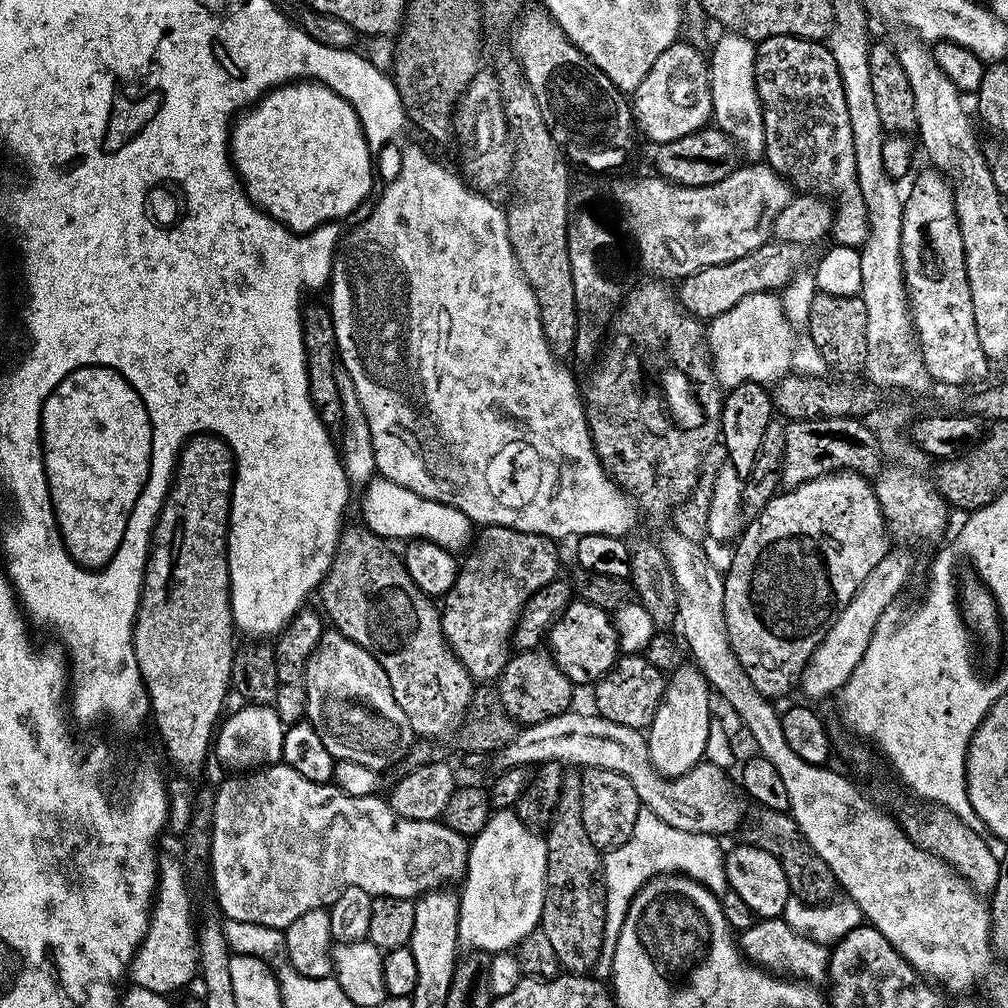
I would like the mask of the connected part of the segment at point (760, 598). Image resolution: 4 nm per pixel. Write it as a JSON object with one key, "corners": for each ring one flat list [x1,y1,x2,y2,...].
{"corners":[[847,470,819,476,810,482,800,484,797,488,781,491,773,500,766,502,766,506,761,512,755,513,749,520,752,521,749,524,747,521,746,527,735,541,736,553,733,554,732,561,728,564,728,572,723,573,726,630,730,638,730,646,738,658,738,662,742,662,742,670,746,670,750,682,754,682,756,689,764,696,777,698,776,696,782,695,791,684,793,687,799,681,805,666,808,665,808,659,812,657,814,650,822,642,822,638,826,638,832,623,854,598,854,594,860,589,862,582,866,582,866,576,870,574,870,570,874,570,874,566,878,566,878,562,882,562,882,558,888,553,890,547,890,529,887,521,884,520,884,511,880,508,875,487,870,483,869,477]]}

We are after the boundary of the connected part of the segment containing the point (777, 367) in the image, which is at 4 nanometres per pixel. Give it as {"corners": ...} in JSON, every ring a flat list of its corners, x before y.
{"corners":[[776,292,746,294,738,306,707,321,707,351,711,363,716,363,717,382,724,390,737,388,740,384,776,384,793,371,792,330,794,324,784,315,781,297]]}

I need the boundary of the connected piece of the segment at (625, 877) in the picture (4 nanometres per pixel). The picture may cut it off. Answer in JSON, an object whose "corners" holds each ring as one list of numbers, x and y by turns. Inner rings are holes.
{"corners":[[641,807,638,818,634,822,634,830,626,842,617,848,609,848,603,853,604,889,606,890,606,922,604,923,604,941,600,957,594,969,597,980,607,981,612,974,612,959,618,942,618,934,622,934,622,922,626,922,626,914,632,899,644,884,649,884,656,876,688,876,696,880,706,890,710,890,720,898,729,890,724,865,725,849,720,849,721,842,710,833,687,833,662,822,661,818,648,808]]}

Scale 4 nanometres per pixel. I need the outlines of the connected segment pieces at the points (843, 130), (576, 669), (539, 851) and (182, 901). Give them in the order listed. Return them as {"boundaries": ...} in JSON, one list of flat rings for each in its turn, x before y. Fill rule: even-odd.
{"boundaries":[[[794,35,772,36,760,42,756,47,755,60,755,86,758,90,760,104,763,106,763,134,764,134,764,160,781,177,788,181,799,193,810,193,835,200,840,204,835,205,832,226,830,231,833,243,838,246,860,249,869,236,868,211,865,206,865,198,858,186,857,156,854,154,853,126,850,125,850,114,846,105,845,87,842,86,841,72,834,56,825,43,817,40,808,40]],[[580,598,573,599,564,613,552,623,546,637,546,648,558,670,562,670,562,674,566,674,566,678,576,686,595,685,614,667,621,655,616,625,610,612]],[[497,809,487,820,486,826,471,839,467,870,458,899,459,938,463,947,489,954,505,953,515,949,522,938,537,931,545,905,545,876,548,843,535,829,524,824,515,809]],[[164,857,158,864,157,889,149,915,148,930,139,950,128,965,128,976,135,987,160,995,181,991,198,970,198,950,192,916,188,880,179,859]]]}

